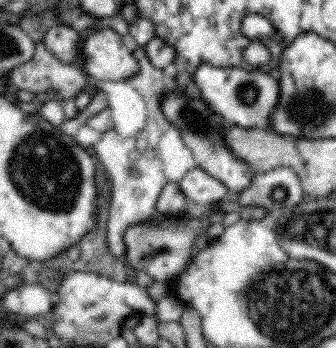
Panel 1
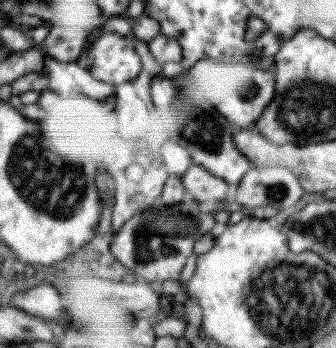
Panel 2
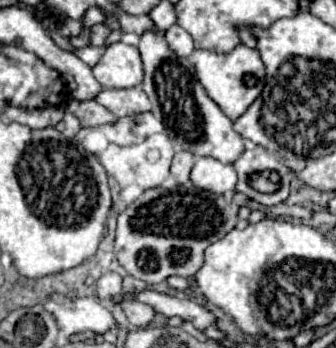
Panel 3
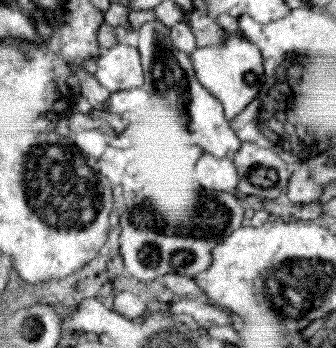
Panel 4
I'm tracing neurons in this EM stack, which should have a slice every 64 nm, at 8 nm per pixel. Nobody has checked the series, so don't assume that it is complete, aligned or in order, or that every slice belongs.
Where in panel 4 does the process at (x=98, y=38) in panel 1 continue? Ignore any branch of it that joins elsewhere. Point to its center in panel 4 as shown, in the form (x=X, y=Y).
(x=119, y=70)

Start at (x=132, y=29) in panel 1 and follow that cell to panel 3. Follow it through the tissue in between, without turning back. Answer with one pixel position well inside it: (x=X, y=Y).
(x=163, y=16)

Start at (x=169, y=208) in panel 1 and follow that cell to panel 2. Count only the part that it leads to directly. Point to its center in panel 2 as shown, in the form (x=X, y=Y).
(x=172, y=192)

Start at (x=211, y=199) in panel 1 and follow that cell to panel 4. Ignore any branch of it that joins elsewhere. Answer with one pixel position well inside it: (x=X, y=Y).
(x=219, y=175)

